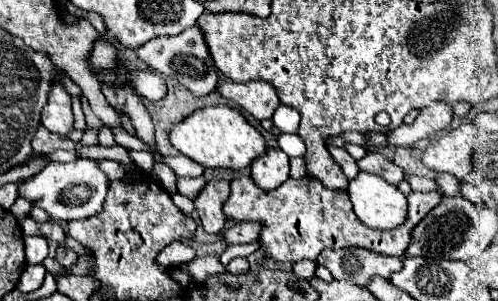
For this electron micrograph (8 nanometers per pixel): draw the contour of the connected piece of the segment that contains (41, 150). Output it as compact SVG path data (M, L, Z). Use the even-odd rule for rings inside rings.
M39 127L37 133L35 133L35 139L33 139L35 155L45 155L45 153L51 153L55 149L69 149L71 151L73 149L73 141L67 139L67 137L49 133L45 127Z

